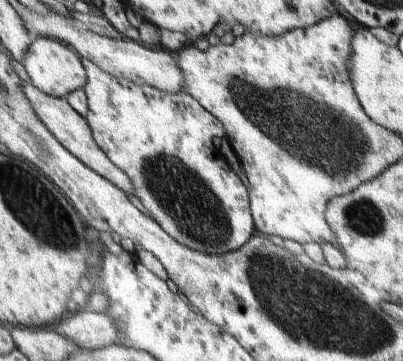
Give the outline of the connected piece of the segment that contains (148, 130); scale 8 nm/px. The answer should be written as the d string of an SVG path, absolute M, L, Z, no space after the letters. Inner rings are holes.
M81 57L81 63L87 73L83 85L87 115L83 119L89 123L93 141L103 155L107 155L107 159L129 177L133 185L133 201L143 213L151 215L169 237L193 251L225 255L243 247L255 233L255 223L249 211L247 187L239 181L217 143L225 135L223 125L183 91L163 93L149 85L135 85L125 77L113 77L85 57Z

